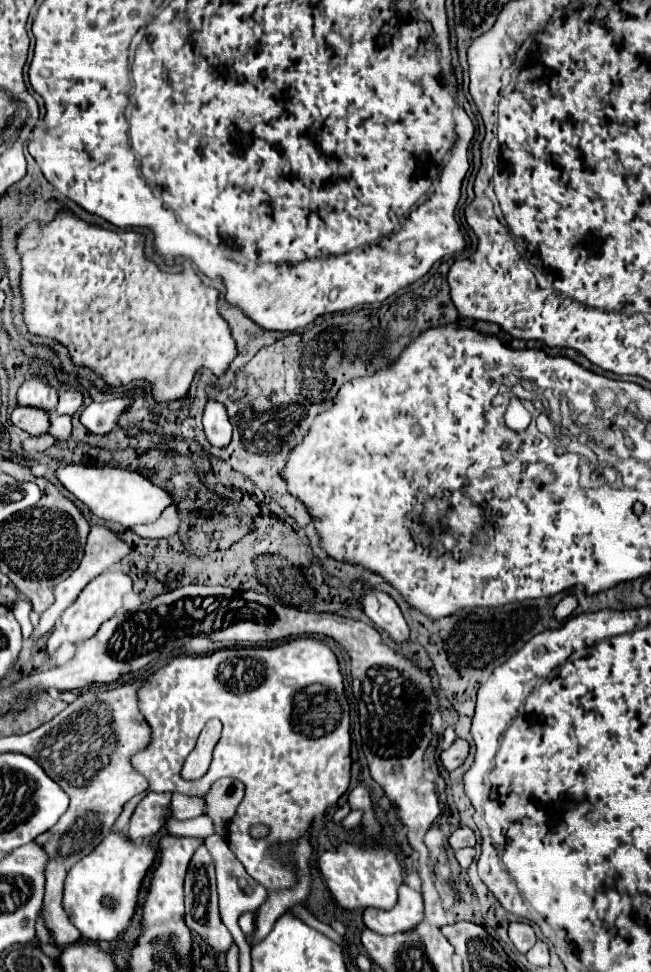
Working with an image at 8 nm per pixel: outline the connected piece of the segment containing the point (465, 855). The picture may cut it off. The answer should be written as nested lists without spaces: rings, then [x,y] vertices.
[[[464,848],[464,850],[456,852],[456,860],[464,870],[468,870],[468,866],[474,862],[474,858],[476,858],[476,848]]]

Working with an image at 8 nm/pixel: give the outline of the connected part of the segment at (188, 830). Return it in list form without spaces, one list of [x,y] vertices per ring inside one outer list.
[[[198,816],[194,820],[186,820],[186,822],[170,818],[166,822],[166,830],[174,836],[196,836],[196,838],[206,838],[214,832],[212,822],[210,822],[208,816]]]

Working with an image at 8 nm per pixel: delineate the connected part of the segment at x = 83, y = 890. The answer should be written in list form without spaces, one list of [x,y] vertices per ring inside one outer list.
[[[110,832],[88,856],[74,864],[64,886],[64,908],[70,922],[82,932],[82,938],[114,942],[130,928],[142,880],[154,864],[156,854],[158,846],[150,842],[132,844],[126,834]]]

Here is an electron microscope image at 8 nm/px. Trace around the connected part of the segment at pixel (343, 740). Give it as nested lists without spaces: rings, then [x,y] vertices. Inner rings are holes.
[[[296,638],[296,640],[290,640],[290,642],[284,642],[284,644],[278,644],[278,646],[272,646],[272,648],[228,648],[228,650],[218,650],[210,656],[177,656],[166,664],[164,668],[160,668],[158,672],[154,672],[152,676],[148,676],[146,684],[140,688],[138,692],[138,702],[140,702],[140,710],[142,714],[146,716],[150,728],[152,728],[152,744],[144,750],[144,752],[138,752],[138,756],[132,758],[132,764],[134,768],[144,774],[150,782],[150,790],[152,792],[182,792],[182,794],[190,794],[190,796],[196,796],[196,794],[202,794],[210,788],[212,782],[216,782],[218,778],[222,776],[230,776],[230,778],[236,778],[240,780],[244,786],[246,786],[246,798],[242,800],[234,820],[230,822],[230,836],[228,836],[228,846],[232,848],[232,852],[236,854],[236,858],[244,864],[246,872],[260,884],[264,884],[264,888],[268,890],[280,890],[280,888],[290,888],[294,884],[294,874],[292,874],[292,868],[276,862],[276,860],[268,860],[266,854],[268,854],[268,846],[274,844],[274,842],[294,842],[296,838],[300,838],[308,826],[312,824],[314,816],[316,814],[322,814],[328,806],[336,804],[338,798],[348,790],[350,786],[350,766],[352,766],[352,760],[350,760],[350,716],[348,716],[348,700],[346,700],[346,694],[344,694],[344,682],[342,682],[342,672],[340,672],[340,664],[338,664],[338,658],[336,654],[330,650],[330,646],[326,646],[322,640],[316,640],[316,638]],[[210,718],[220,718],[222,724],[224,724],[224,730],[222,730],[222,738],[220,742],[216,744],[214,748],[214,758],[212,758],[212,764],[208,768],[208,772],[194,780],[194,782],[186,782],[178,772],[182,770],[182,764],[184,760],[188,758],[188,754],[194,750],[196,746],[196,740],[204,728],[204,724],[210,720]],[[256,824],[264,824],[270,828],[268,836],[262,836],[262,838],[252,838],[250,836],[250,828],[256,826]]]

